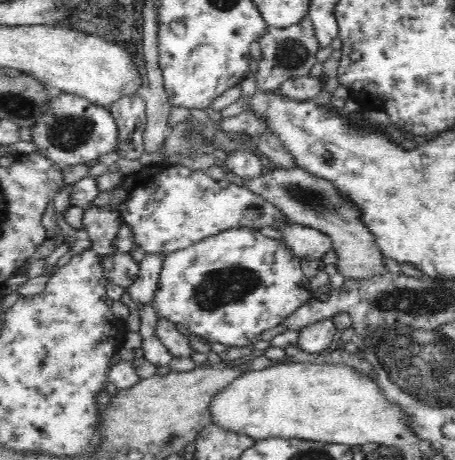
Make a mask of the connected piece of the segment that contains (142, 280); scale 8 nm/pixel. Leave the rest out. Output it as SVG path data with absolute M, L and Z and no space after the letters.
M148 253L139 262L139 271L127 287L128 295L139 305L148 305L159 287L159 277L166 255Z

